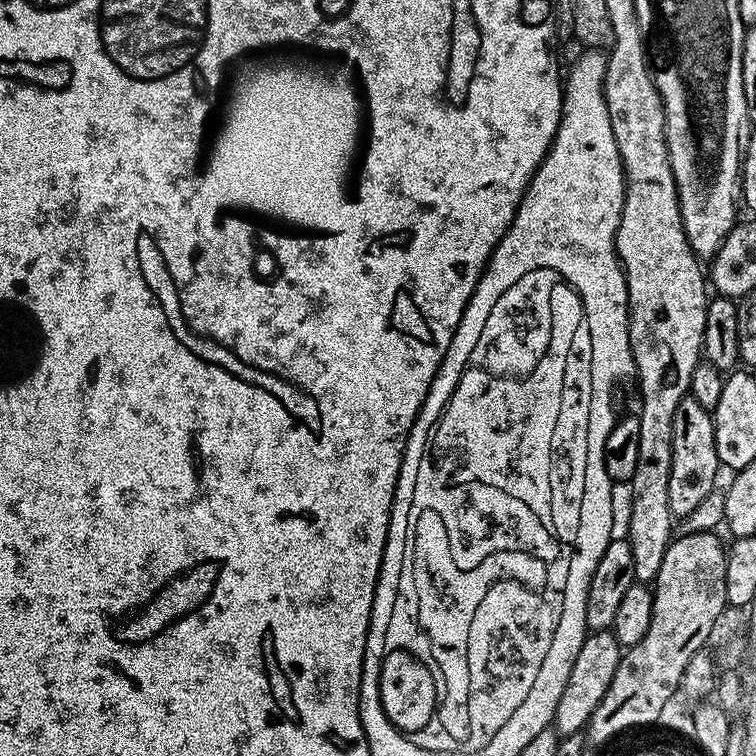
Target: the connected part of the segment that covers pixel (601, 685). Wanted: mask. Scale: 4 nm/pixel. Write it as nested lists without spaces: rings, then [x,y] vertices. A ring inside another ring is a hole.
[[[592,630],[585,635],[582,650],[578,650],[578,658],[574,658],[570,678],[566,678],[566,690],[562,690],[562,698],[558,698],[554,727],[561,737],[574,735],[587,725],[614,678],[614,670],[618,670],[621,655],[621,646],[611,630]]]

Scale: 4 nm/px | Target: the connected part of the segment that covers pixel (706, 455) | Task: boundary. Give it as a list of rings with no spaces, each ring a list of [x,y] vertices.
[[[691,394],[678,402],[672,419],[672,473],[670,474],[670,506],[672,515],[685,518],[713,490],[715,471],[721,462],[715,450],[713,413],[703,408]]]

